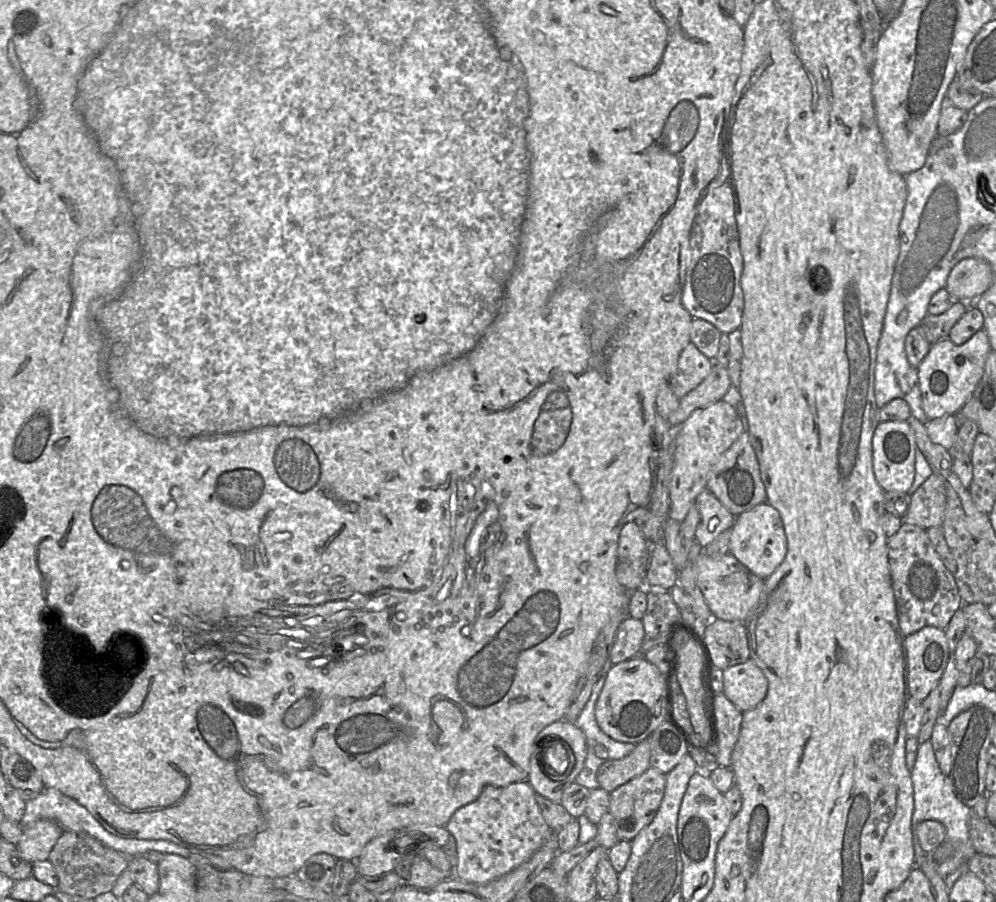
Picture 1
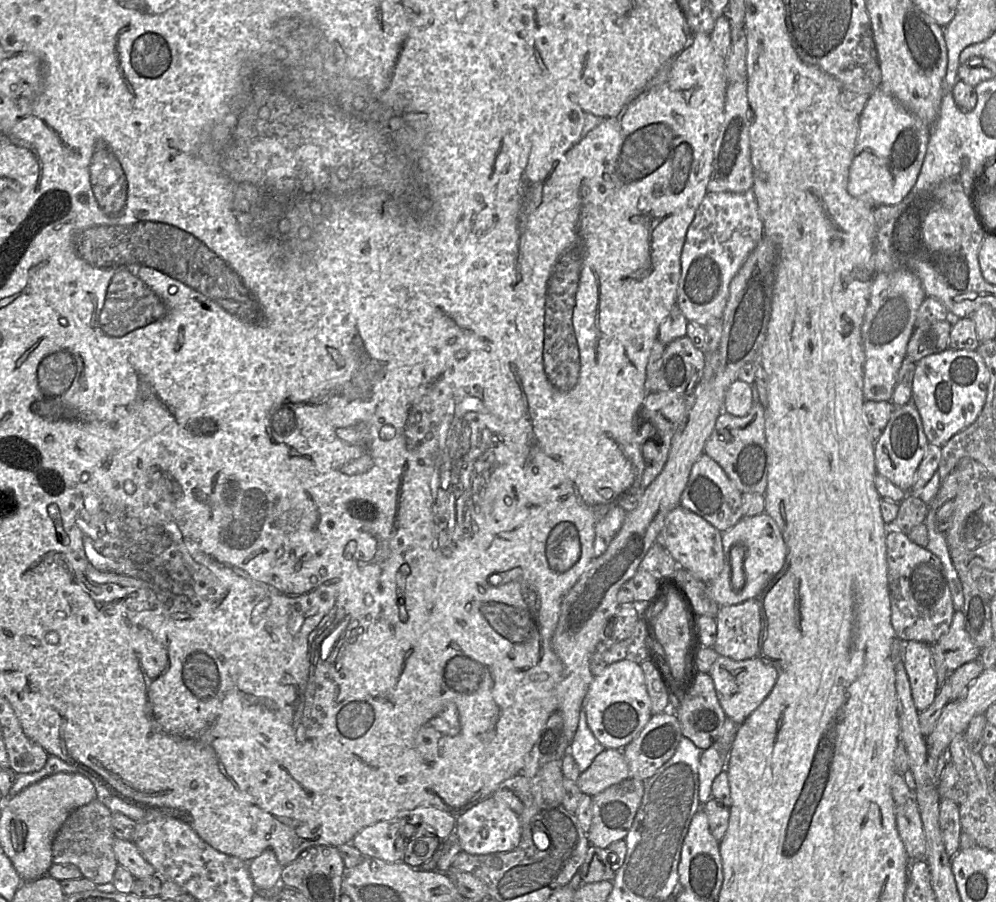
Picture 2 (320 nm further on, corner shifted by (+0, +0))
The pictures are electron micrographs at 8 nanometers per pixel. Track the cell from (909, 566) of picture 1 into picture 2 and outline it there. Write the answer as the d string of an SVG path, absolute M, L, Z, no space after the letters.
M895 529L887 533L887 575L891 602L891 624L904 642L935 644L944 635L955 613L952 595L941 560Z

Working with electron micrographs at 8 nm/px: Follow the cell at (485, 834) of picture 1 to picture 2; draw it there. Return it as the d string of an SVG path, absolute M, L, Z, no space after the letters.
M489 796L457 816L454 833L463 852L472 855L487 855L510 852L516 849L521 840L522 825L519 815L507 804Z

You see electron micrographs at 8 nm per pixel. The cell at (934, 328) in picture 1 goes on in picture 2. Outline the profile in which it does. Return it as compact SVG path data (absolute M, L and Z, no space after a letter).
M947 320L915 327L907 345L907 357L914 363L948 347L952 325Z

